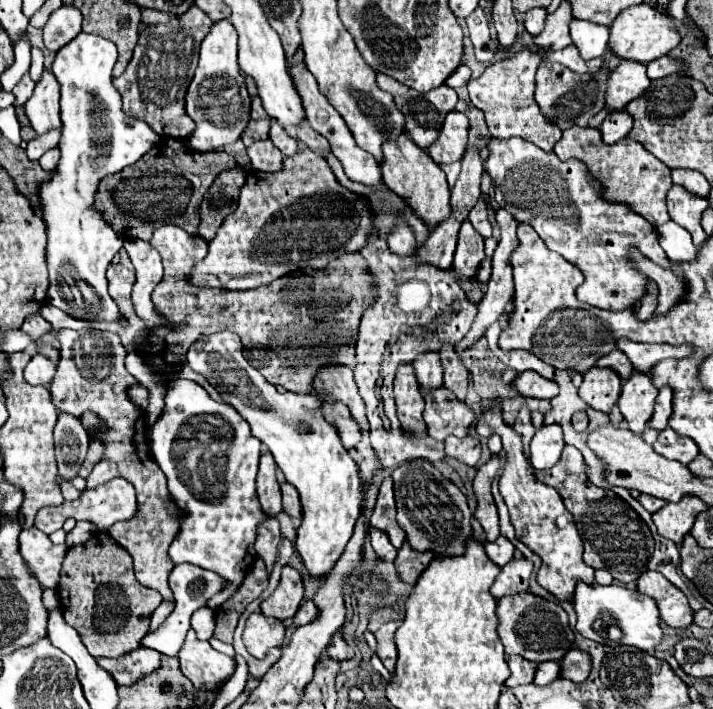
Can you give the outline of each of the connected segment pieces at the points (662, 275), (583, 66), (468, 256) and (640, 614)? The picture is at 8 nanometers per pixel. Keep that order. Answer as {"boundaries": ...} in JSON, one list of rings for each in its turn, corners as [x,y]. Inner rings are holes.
{"boundaries":[[[[631,250],[631,262],[635,262],[635,266],[639,266],[639,270],[643,270],[643,274],[647,274],[651,280],[657,282],[657,286],[659,286],[659,306],[657,306],[655,314],[667,314],[669,308],[683,294],[685,284],[671,270],[663,270],[661,266],[653,264],[649,258],[645,258],[637,250]]],[[[567,46],[563,50],[551,50],[551,54],[543,56],[547,62],[559,62],[563,66],[567,66],[573,72],[589,72],[595,74],[599,70],[599,66],[603,64],[603,58],[593,58],[593,60],[583,60],[579,58],[579,50],[575,50],[575,46]]],[[[465,220],[463,226],[461,226],[461,232],[459,232],[459,242],[457,242],[453,266],[459,272],[459,282],[467,290],[467,296],[469,296],[471,302],[479,302],[483,298],[483,292],[475,284],[475,272],[477,272],[479,262],[483,258],[485,258],[483,238],[471,226],[471,222]]],[[[577,582],[575,594],[573,594],[573,604],[575,604],[575,612],[577,612],[577,632],[583,638],[589,638],[589,640],[595,640],[595,642],[601,642],[601,644],[609,644],[609,646],[627,644],[627,646],[635,646],[635,648],[645,650],[645,652],[653,652],[655,646],[661,642],[663,634],[661,634],[661,628],[659,628],[657,604],[655,604],[653,598],[649,598],[649,596],[645,596],[641,592],[629,592],[625,586],[617,586],[617,584],[601,586],[601,584]],[[603,616],[613,616],[615,624],[623,632],[621,640],[611,642],[611,640],[601,638],[606,636],[603,620],[599,619],[603,618]]]]}

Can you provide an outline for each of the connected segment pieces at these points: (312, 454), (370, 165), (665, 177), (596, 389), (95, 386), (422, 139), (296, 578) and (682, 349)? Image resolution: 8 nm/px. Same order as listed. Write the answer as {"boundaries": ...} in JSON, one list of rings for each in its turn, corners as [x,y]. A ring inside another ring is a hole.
{"boundaries":[[[[215,332],[201,336],[187,350],[187,364],[219,392],[221,400],[231,404],[273,454],[277,466],[291,482],[301,498],[301,524],[297,528],[295,548],[303,566],[313,578],[331,572],[341,558],[359,518],[361,498],[357,464],[343,448],[337,430],[321,414],[321,398],[297,396],[293,392],[279,394],[277,388],[263,378],[243,356],[243,344],[233,332]]],[[[299,50],[299,54],[295,54],[293,58],[293,66],[291,66],[291,72],[293,72],[293,80],[295,80],[295,86],[299,90],[299,96],[303,98],[303,106],[305,106],[305,112],[307,112],[307,122],[313,130],[317,130],[321,136],[325,136],[329,142],[331,142],[331,150],[333,154],[341,160],[343,164],[343,170],[345,174],[351,178],[351,180],[357,180],[357,182],[363,182],[363,184],[381,184],[381,170],[379,170],[379,164],[375,162],[375,158],[371,158],[371,154],[367,154],[365,150],[361,150],[359,146],[355,146],[355,140],[353,136],[349,134],[347,130],[347,124],[343,122],[343,118],[339,118],[339,112],[327,102],[327,98],[319,92],[319,86],[315,82],[315,76],[307,70],[305,62],[303,62],[303,50]]],[[[569,126],[561,140],[555,144],[555,154],[559,160],[579,158],[587,164],[593,178],[597,178],[605,188],[605,198],[611,202],[625,202],[633,210],[637,210],[643,218],[647,218],[653,226],[661,226],[669,220],[667,214],[667,190],[673,186],[669,168],[663,166],[651,152],[645,150],[641,142],[633,142],[631,138],[623,138],[611,146],[603,142],[603,134],[599,128],[581,128]]],[[[591,368],[583,374],[583,382],[579,386],[579,396],[591,408],[609,412],[621,394],[621,378],[615,370],[607,368]]],[[[63,330],[59,334],[61,340],[61,358],[63,358],[63,376],[55,376],[49,392],[59,410],[81,416],[85,410],[93,410],[99,418],[105,420],[109,432],[103,434],[105,456],[103,462],[93,467],[87,486],[99,486],[109,482],[115,476],[127,478],[135,490],[139,500],[139,510],[133,520],[116,522],[110,528],[111,536],[133,556],[135,576],[143,586],[157,590],[163,600],[173,600],[173,592],[169,588],[169,572],[173,568],[167,548],[179,532],[179,522],[183,518],[179,506],[171,502],[171,494],[167,490],[167,478],[159,470],[157,462],[149,458],[149,440],[147,440],[147,424],[145,412],[129,398],[129,388],[137,384],[135,376],[131,376],[125,368],[127,350],[121,344],[121,338],[115,332],[75,332]]],[[[377,74],[377,84],[379,84],[381,90],[385,90],[385,92],[389,92],[389,94],[393,96],[395,106],[397,106],[397,108],[401,110],[401,114],[405,116],[405,130],[407,130],[407,134],[409,134],[411,140],[413,140],[417,146],[421,146],[423,150],[425,150],[429,144],[435,142],[435,138],[437,138],[437,134],[439,134],[439,128],[441,128],[441,124],[443,124],[445,114],[447,114],[449,110],[453,110],[455,104],[457,104],[457,92],[451,90],[447,84],[439,86],[439,88],[427,92],[427,94],[415,94],[415,90],[411,90],[409,86],[403,86],[401,82],[395,82],[395,78],[387,78],[387,74]]],[[[283,566],[281,582],[275,588],[275,592],[267,600],[261,602],[261,612],[277,620],[293,618],[303,600],[303,594],[305,592],[303,592],[301,574],[291,566]]],[[[627,338],[617,340],[617,348],[625,352],[633,364],[635,370],[647,372],[655,362],[661,362],[665,358],[689,358],[693,354],[691,344],[681,344],[681,346],[671,346],[671,344],[641,344],[641,342],[631,342]]]]}

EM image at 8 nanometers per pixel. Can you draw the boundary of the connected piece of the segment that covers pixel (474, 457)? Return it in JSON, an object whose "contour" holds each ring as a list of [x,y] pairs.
{"contour":[[[451,436],[445,440],[445,454],[449,458],[457,458],[469,466],[477,466],[479,456],[481,456],[479,438],[475,438],[475,436],[465,436],[465,438]]]}

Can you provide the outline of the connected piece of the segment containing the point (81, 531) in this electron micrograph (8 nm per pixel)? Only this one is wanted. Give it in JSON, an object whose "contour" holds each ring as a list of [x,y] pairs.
{"contour":[[[77,522],[77,526],[67,534],[65,544],[69,548],[75,546],[75,544],[81,544],[81,542],[85,542],[85,538],[91,538],[91,534],[95,534],[95,532],[97,530],[95,530],[93,524],[89,524],[89,522]]]}

